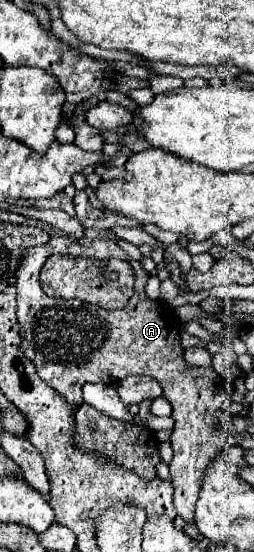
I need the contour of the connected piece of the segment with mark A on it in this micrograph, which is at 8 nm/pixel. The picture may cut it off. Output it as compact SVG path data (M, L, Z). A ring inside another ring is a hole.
M54 237L46 245L24 251L20 259L20 269L16 273L22 351L34 363L38 375L74 409L82 403L78 389L84 383L114 385L130 375L148 375L160 383L160 387L164 389L164 397L172 403L174 419L174 507L178 517L194 525L194 507L202 489L202 479L206 477L206 467L212 463L212 459L218 457L218 447L226 443L226 437L218 437L214 431L214 427L218 425L214 413L218 409L230 407L232 401L214 369L192 369L184 363L184 349L178 335L180 323L176 321L178 317L172 309L148 299L144 291L148 277L150 275L144 271L142 263L130 259L120 249L120 245L108 237L92 241L90 249L82 249L76 239ZM50 255L96 255L98 261L108 261L112 257L124 259L134 269L134 295L130 297L126 307L114 311L84 303L80 299L48 297L40 287L38 273Z

